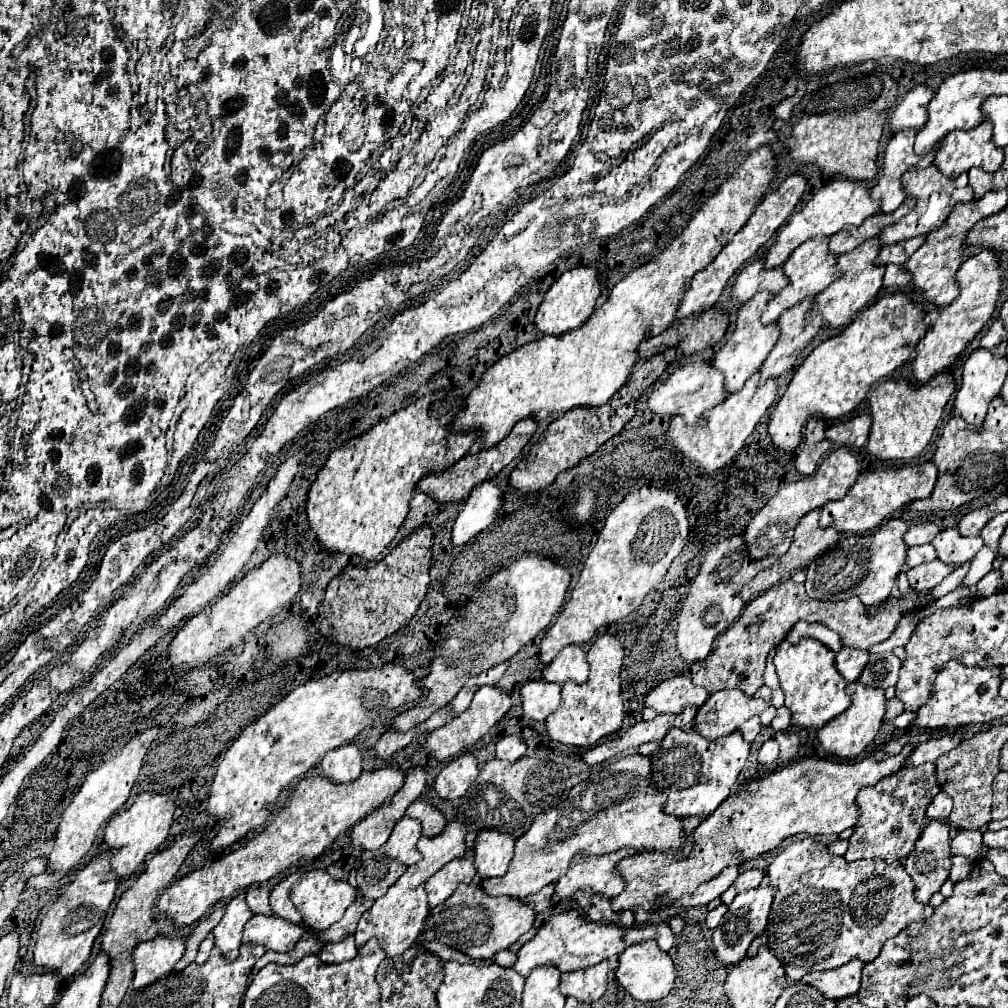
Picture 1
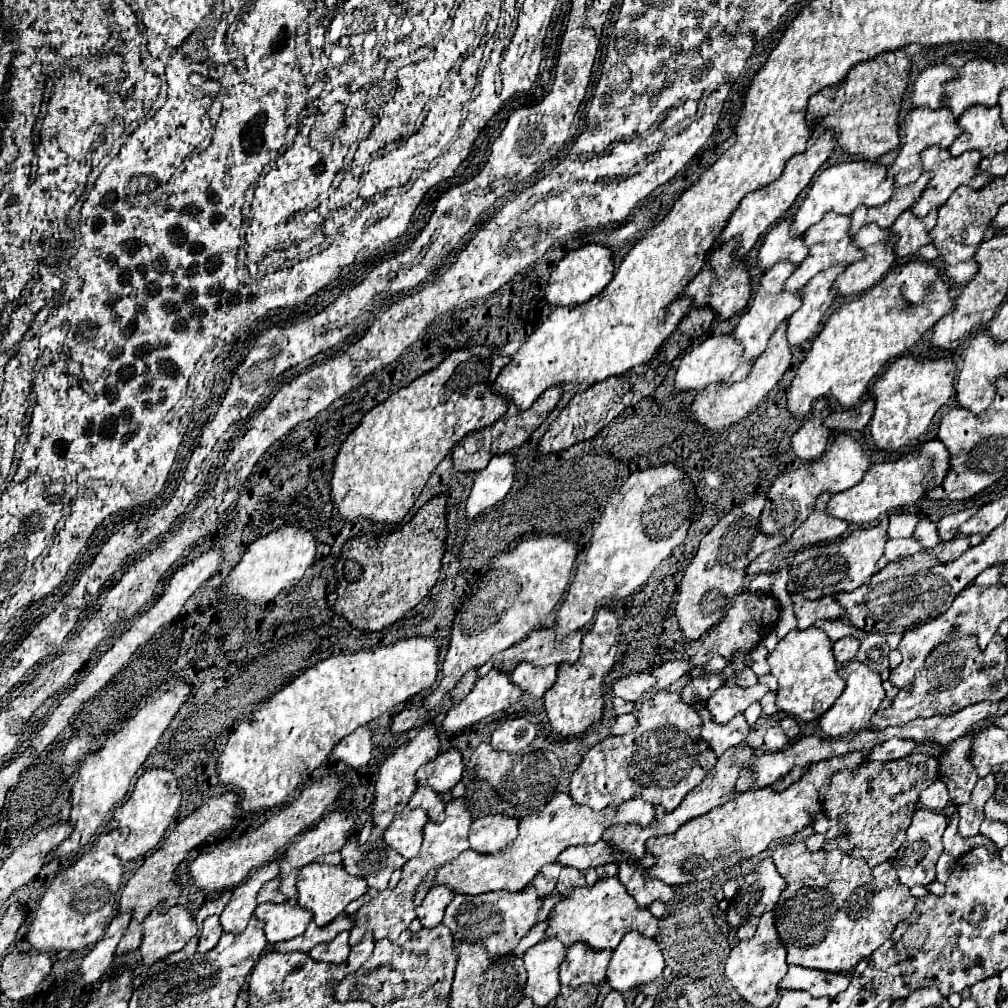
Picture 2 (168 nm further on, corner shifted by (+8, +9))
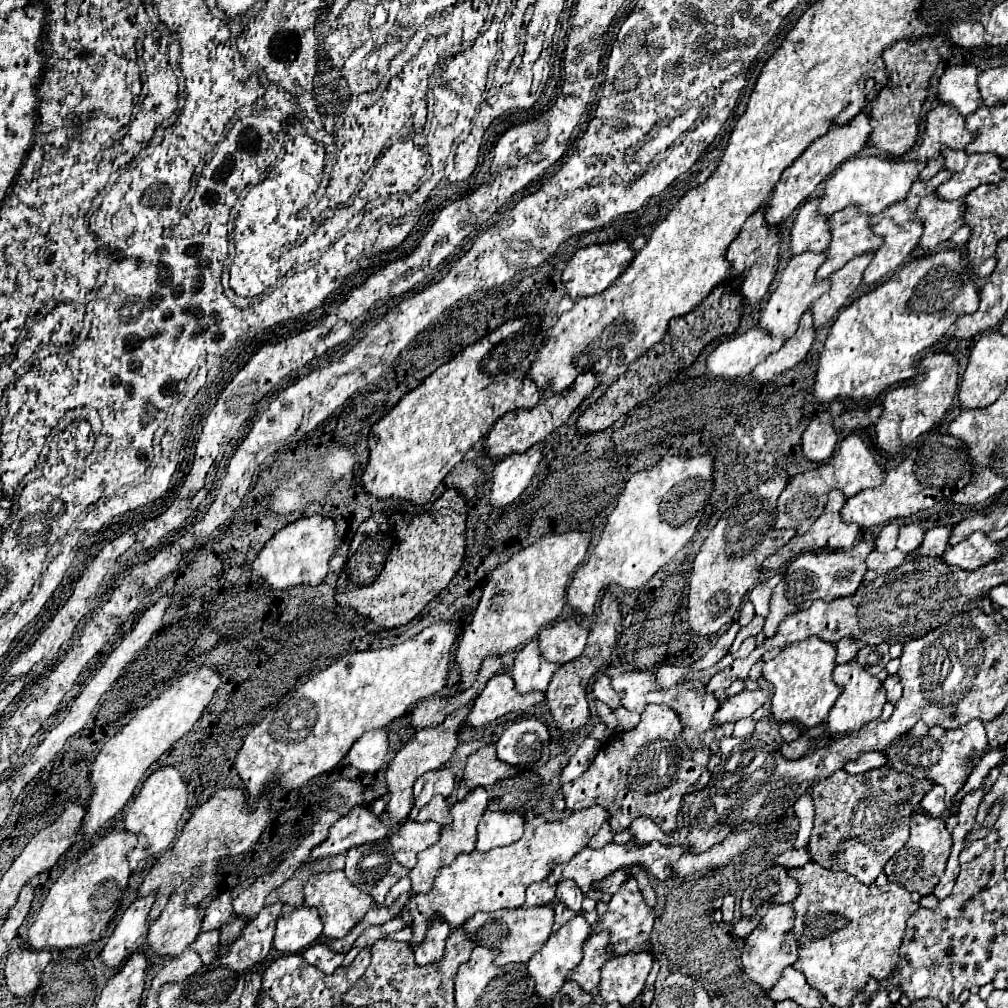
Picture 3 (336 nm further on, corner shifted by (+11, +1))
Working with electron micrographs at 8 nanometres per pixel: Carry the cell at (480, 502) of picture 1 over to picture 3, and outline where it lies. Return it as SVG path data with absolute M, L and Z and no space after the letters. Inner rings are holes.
M540 442L524 454L506 456L494 468L492 492L490 492L490 502L494 506L506 506L524 492L524 488L530 484L536 472L536 466L542 460L542 450L544 450L544 444Z

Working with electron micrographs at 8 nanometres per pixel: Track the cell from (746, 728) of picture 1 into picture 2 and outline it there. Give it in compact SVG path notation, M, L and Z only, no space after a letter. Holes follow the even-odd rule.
M699 708L699 716L703 718L703 730L701 736L709 742L709 746L715 750L717 756L721 756L727 748L741 744L747 738L749 724L745 722L745 716L735 716L729 724L715 724L709 718L707 708Z

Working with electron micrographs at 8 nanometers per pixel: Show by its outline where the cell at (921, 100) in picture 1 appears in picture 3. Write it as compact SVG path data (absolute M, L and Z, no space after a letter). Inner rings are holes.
M972 64L948 68L940 78L938 100L954 104L962 116L976 112L982 106L982 96L978 92L976 78L978 78L978 68Z

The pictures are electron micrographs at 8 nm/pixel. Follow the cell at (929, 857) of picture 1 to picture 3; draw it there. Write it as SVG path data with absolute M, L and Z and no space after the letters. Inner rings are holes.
M916 812L910 820L910 838L904 844L904 848L900 848L896 852L896 856L892 856L892 860L888 860L886 876L890 882L900 884L908 892L918 892L920 896L932 894L934 886L938 884L938 880L944 874L946 860L950 856L950 848L952 848L952 836L944 824L944 820Z

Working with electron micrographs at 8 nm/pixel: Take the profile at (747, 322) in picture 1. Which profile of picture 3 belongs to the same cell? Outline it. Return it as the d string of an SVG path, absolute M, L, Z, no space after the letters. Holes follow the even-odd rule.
M802 252L798 256L792 256L792 260L788 262L786 270L782 272L782 276L778 280L774 294L770 296L766 308L762 310L762 318L758 322L760 328L768 330L772 336L784 336L784 338L794 336L800 316L808 310L808 306L812 306L830 288L828 278L816 282L816 270L824 264L826 258L828 258L826 252Z

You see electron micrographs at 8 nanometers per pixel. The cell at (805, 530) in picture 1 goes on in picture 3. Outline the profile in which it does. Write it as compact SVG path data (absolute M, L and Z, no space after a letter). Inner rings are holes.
M832 490L822 516L812 524L812 528L802 536L794 536L786 546L778 548L772 556L768 556L768 560L764 560L764 570L778 570L796 554L808 552L814 548L826 548L826 550L852 548L860 534L860 526L842 522L840 510L844 502L846 502L844 492Z

